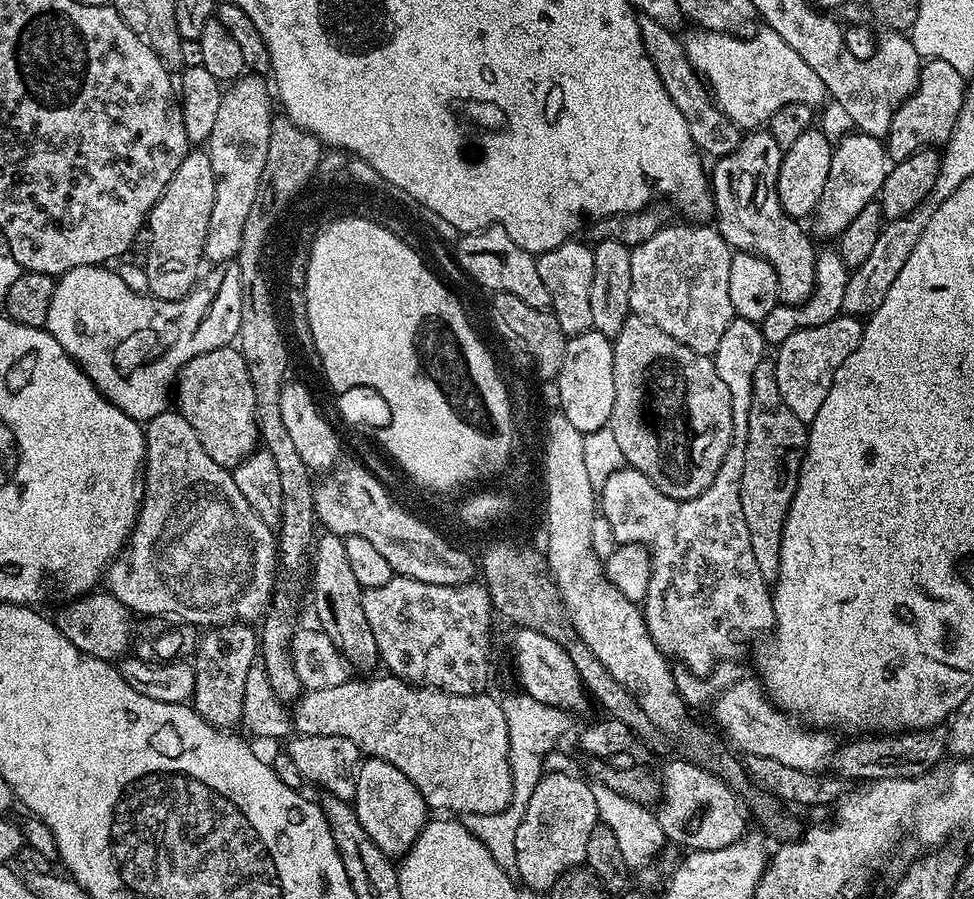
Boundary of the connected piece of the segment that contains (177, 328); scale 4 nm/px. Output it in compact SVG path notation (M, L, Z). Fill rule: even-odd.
M225 262L209 269L183 300L159 300L154 295L130 289L111 267L94 264L78 266L56 280L44 328L88 375L90 382L94 382L96 389L118 406L118 410L122 410L122 414L141 422L153 420L158 414L169 411L170 397L180 368L198 354L229 347L239 334L243 296L239 266L236 262Z

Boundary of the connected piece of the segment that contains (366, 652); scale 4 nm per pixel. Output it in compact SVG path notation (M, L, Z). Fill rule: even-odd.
M324 532L311 550L310 581L312 580L312 608L316 611L315 623L338 646L340 653L353 665L379 661L378 646L370 622L366 622L366 610L362 610L362 589L346 562L346 546L341 537Z

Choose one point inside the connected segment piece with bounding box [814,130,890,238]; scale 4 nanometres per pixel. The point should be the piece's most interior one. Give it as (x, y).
(859, 165)

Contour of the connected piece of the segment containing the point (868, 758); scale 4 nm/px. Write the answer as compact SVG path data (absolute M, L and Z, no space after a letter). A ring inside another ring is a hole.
M944 726L904 730L899 734L868 734L863 738L851 740L854 741L837 747L830 761L831 767L836 767L835 775L845 782L867 782L882 778L918 778L941 763L948 752L948 728Z

